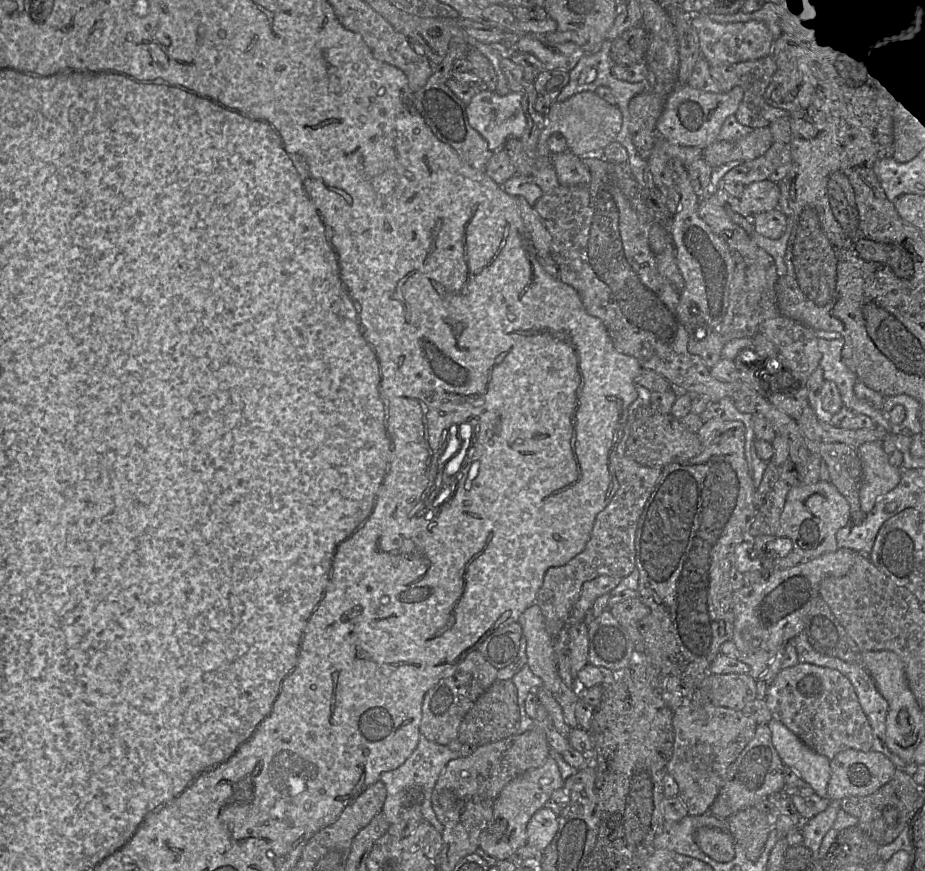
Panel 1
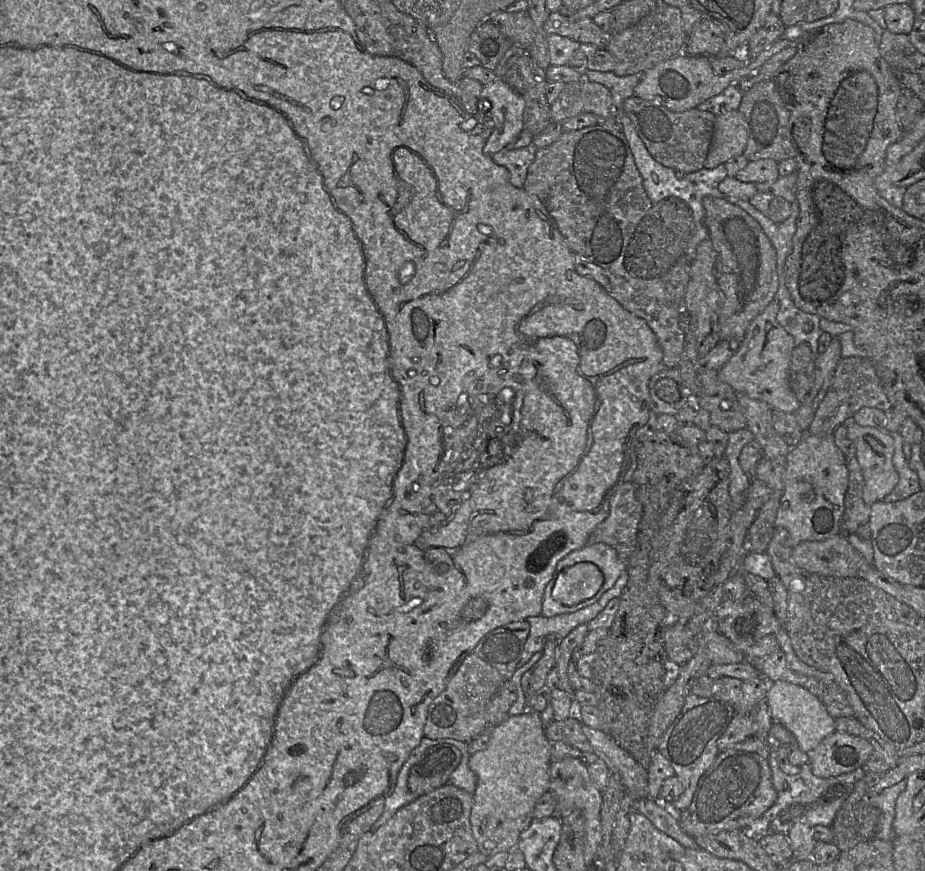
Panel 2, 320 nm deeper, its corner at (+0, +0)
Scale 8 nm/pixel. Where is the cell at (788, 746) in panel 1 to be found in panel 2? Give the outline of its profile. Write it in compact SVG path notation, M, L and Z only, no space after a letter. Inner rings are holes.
M782 680L769 682L766 701L773 722L787 728L793 734L797 746L806 753L811 753L826 736L836 730L835 719L821 699L802 686Z

